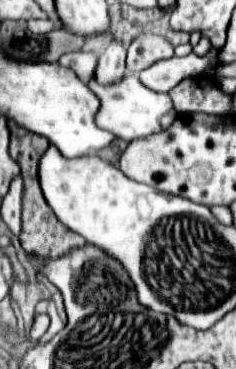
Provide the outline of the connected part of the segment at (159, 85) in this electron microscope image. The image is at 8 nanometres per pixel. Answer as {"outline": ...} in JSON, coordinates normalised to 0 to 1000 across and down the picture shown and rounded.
{"outline":[[[898,130],[898,141],[873,157],[847,157],[847,152],[831,152],[814,141],[814,146],[780,152],[780,157],[729,152],[712,163],[653,168],[636,184],[593,195],[593,222],[619,238],[653,244],[653,249],[720,249],[780,211],[814,211],[814,206],[856,201],[864,184],[890,179],[890,168],[915,152],[915,141],[924,136]]]}

